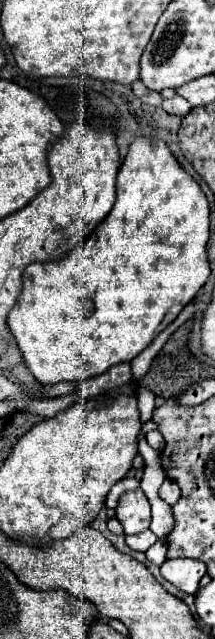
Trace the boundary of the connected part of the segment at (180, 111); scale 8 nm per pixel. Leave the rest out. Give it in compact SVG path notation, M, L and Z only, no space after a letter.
M175 95L173 99L167 99L167 101L163 101L163 109L165 109L167 113L171 113L171 115L185 117L185 115L191 111L191 105L189 105L189 101L185 101L183 97Z

